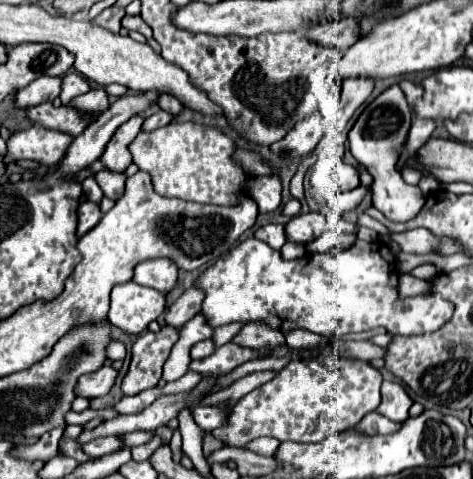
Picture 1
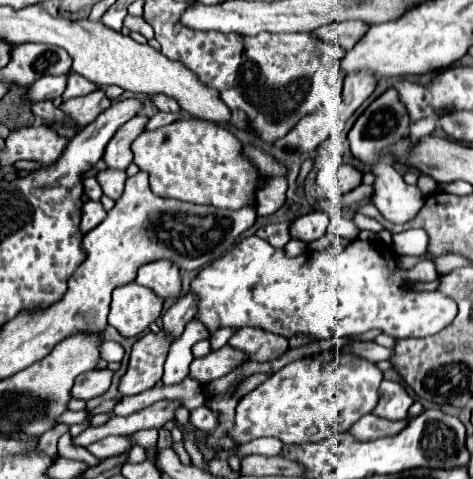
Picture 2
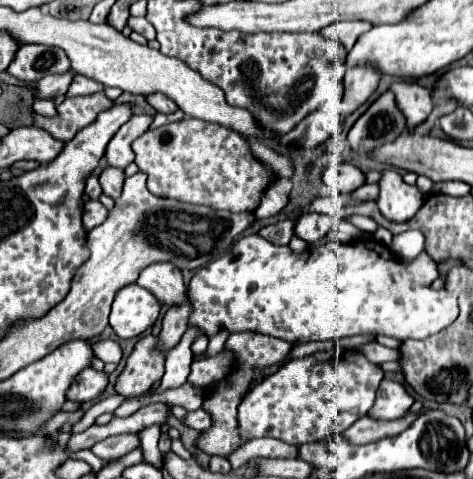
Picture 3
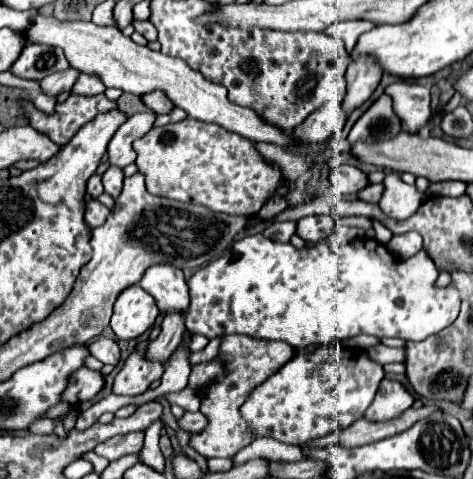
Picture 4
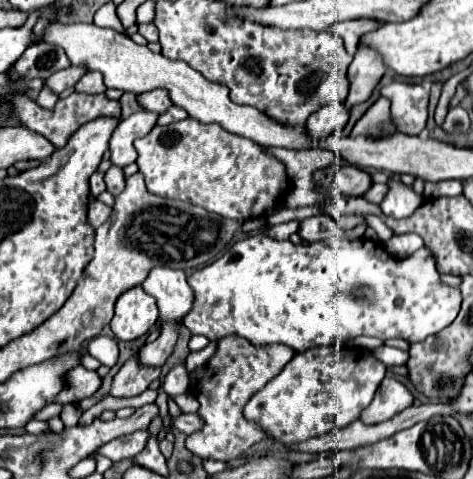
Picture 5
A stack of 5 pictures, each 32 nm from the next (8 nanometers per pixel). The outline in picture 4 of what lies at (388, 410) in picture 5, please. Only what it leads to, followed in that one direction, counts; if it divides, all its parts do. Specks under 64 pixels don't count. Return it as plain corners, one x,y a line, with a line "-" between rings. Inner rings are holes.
384,378
380,382
372,408
368,408
364,416
368,416
368,420
392,420
392,418
398,418
412,404
414,404
414,398
400,382

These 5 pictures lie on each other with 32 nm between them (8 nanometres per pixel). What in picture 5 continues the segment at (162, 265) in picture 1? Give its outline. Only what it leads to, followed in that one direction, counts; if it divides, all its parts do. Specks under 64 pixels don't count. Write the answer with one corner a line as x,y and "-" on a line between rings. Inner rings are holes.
156,266
140,284
150,296
156,298
160,320
182,320
192,308
192,288
182,270
170,266

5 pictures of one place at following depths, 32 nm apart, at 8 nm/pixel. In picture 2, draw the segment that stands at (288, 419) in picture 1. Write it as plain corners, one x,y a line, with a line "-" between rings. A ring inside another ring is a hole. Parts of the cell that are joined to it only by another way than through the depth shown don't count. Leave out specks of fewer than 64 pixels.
320,352
294,360
272,374
256,390
240,398
236,406
234,426
228,436
242,446
260,436
272,436
284,444
320,442
336,432
346,432
364,414
378,404
378,388
382,372
368,360
338,352
338,356

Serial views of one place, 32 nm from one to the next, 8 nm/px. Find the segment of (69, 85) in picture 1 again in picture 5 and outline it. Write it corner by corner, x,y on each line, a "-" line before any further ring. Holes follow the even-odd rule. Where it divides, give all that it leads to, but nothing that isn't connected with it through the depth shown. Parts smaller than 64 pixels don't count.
88,72
78,80
74,90
84,92
84,94
102,94
106,90
106,86
104,86
102,76
98,72

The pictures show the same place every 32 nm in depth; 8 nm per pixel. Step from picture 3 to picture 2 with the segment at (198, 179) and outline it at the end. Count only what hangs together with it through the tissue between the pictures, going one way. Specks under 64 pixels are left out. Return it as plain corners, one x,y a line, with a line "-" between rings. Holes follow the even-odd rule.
178,120
168,126
162,126
152,132
142,132
132,142
132,152
134,152
134,164
150,174
150,188
158,196
164,198
178,198
184,202
194,202
194,204
210,204
216,208
242,208
244,204
254,204
254,190
260,180
260,174
252,164
248,164
246,158
240,154
242,144
238,138
234,138
228,130
204,122
204,120

